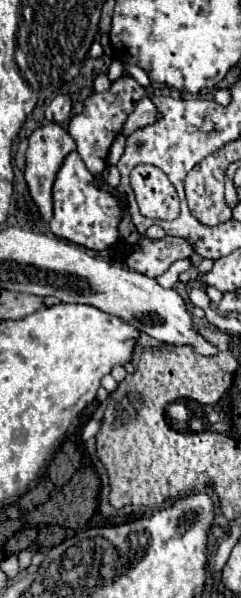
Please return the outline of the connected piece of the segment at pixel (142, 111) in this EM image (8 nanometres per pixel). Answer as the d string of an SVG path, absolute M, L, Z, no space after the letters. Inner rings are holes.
M141 99L139 103L137 103L137 107L135 107L135 111L129 115L129 119L127 119L127 123L125 123L125 127L123 127L123 135L125 137L129 137L135 129L141 129L141 127L147 127L147 125L151 125L151 123L155 123L155 121L159 121L159 111L157 111L157 107L153 105L153 101L151 99Z

